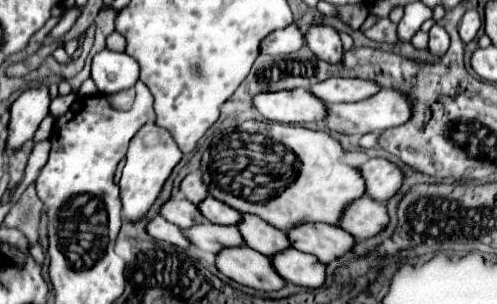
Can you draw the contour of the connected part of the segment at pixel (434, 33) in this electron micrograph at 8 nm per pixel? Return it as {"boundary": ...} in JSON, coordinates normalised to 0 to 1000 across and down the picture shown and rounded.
{"boundary":[[[871,79],[871,92],[863,99],[863,164],[867,164],[867,178],[887,184],[887,178],[899,171],[899,158],[903,158],[903,112],[895,105],[891,86]]]}

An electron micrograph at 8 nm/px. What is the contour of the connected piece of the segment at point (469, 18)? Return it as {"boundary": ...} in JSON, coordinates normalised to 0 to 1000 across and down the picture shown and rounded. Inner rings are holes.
{"boundary":[[[944,26],[944,33],[936,39],[936,53],[932,53],[932,66],[928,66],[928,86],[924,86],[924,118],[928,118],[928,132],[932,132],[936,145],[948,138],[948,132],[956,125],[956,112],[960,112],[964,92],[968,92],[968,59],[964,59],[960,33]]]}

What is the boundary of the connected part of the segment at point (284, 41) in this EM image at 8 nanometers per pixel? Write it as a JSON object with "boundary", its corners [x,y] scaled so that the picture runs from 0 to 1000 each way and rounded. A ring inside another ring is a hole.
{"boundary":[[[586,79],[577,92],[553,99],[553,105],[545,105],[545,118],[529,125],[525,178],[586,178],[610,151],[614,151],[610,105],[594,79]]]}

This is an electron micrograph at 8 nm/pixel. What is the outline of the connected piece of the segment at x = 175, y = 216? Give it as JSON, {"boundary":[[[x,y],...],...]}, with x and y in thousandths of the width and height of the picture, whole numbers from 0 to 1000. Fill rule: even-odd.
{"boundary":[[[340,651],[340,658],[324,678],[320,704],[324,704],[328,717],[336,717],[344,737],[360,743],[364,757],[376,757],[376,750],[384,750],[392,730],[404,730],[404,724],[408,724],[408,711],[400,704],[400,684],[396,684],[392,671],[384,671],[380,658],[356,658],[356,651]]]}

